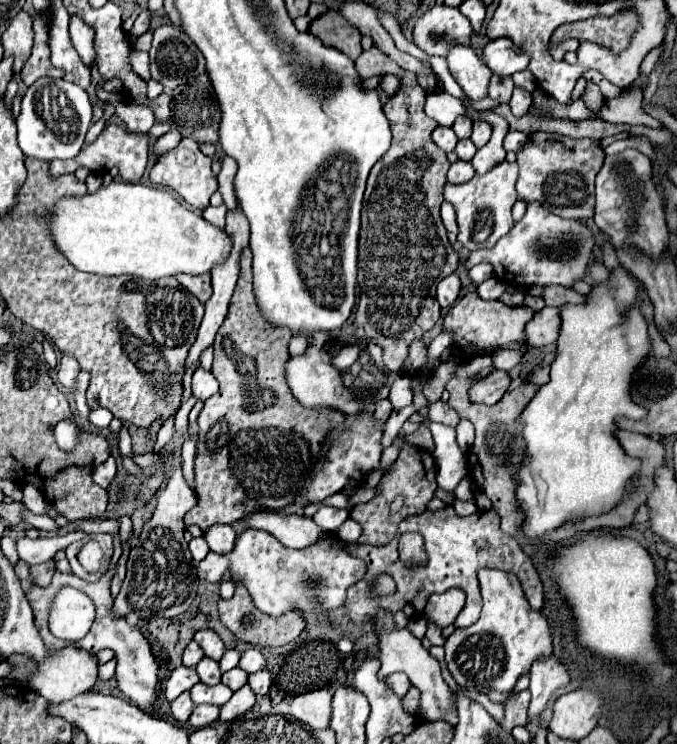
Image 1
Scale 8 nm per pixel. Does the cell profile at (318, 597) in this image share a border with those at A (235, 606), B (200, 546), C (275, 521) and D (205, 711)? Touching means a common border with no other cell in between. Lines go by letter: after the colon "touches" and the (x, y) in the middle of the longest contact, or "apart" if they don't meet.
A: touches (257, 607)
B: touches (203, 558)
C: touches (286, 545)
D: apart

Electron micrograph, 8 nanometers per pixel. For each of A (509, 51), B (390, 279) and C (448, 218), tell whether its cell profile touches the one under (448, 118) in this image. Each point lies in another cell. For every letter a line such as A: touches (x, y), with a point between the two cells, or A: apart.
A: apart
B: touches (427, 114)
C: apart

